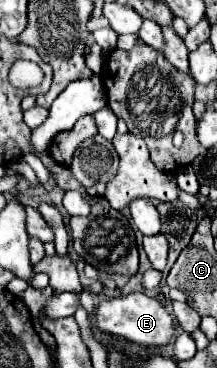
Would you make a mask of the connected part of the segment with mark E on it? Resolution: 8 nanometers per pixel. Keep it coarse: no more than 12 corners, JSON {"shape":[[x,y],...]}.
{"shape":[[143,292],[103,300],[95,328],[141,348],[167,346],[175,324]]}

